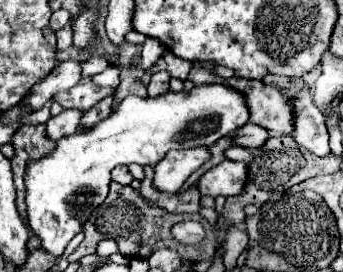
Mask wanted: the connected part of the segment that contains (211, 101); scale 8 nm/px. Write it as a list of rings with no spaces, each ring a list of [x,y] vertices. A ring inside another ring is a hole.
[[[205,84],[191,92],[167,92],[155,98],[123,98],[105,120],[93,124],[87,132],[75,132],[61,138],[49,156],[27,164],[25,204],[29,228],[41,240],[43,250],[61,256],[69,240],[81,232],[89,210],[105,200],[111,184],[111,170],[115,166],[155,166],[169,150],[197,146],[211,148],[219,138],[241,128],[247,118],[249,110],[243,94],[223,84]],[[85,192],[91,192],[91,206],[79,208],[69,204],[71,198]]]

